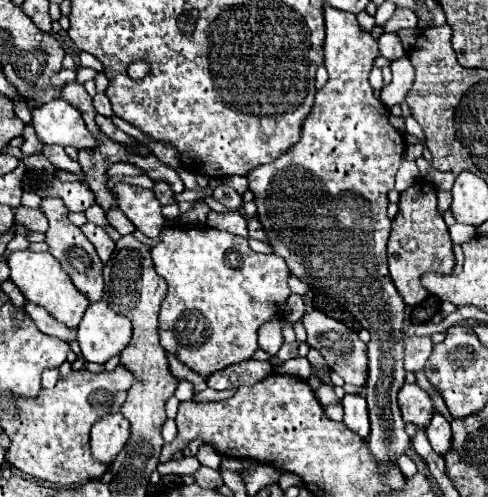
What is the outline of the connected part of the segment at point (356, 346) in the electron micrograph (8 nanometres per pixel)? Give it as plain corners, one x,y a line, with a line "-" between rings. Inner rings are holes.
312,310
306,312
302,316
302,324
308,332
308,344
312,348
316,348
326,364
330,366
330,370
334,370
338,376
344,378
344,382
354,384
354,386
366,386
366,378
368,378
368,356
366,356
366,344
358,338
356,332
352,332
350,328
346,328
342,322
336,322
332,318
328,318
326,314

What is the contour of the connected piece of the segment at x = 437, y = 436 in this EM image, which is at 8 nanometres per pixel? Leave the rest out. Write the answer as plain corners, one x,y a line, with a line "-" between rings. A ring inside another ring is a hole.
436,412
436,414
432,416
432,420
430,420
430,424
428,424
428,428
426,428
426,436
428,436
432,448
434,448
440,456
448,454
448,450
452,448
452,430
450,430
450,424
448,424
448,420
446,420
442,414
438,414
438,412

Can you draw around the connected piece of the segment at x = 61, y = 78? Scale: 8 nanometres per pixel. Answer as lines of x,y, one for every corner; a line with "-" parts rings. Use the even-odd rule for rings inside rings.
72,68
72,70
62,70
62,72
58,72
54,78
52,78
52,86
64,86
64,84
68,84
68,82
72,82
72,80
76,80
76,68

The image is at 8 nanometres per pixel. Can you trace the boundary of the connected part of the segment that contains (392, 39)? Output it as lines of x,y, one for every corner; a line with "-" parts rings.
384,32
380,36
380,54
388,60
396,60
404,56
404,48
402,48
398,32

